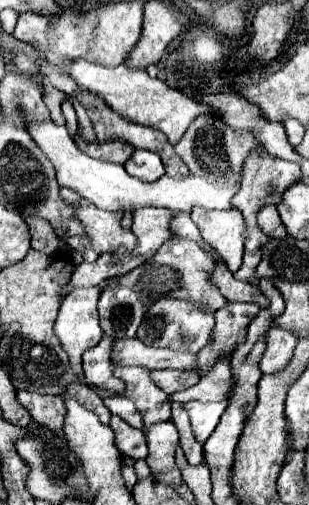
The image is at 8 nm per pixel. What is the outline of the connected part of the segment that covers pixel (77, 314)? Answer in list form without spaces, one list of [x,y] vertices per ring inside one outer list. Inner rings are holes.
[[[91,286],[91,288],[75,288],[71,290],[65,300],[61,302],[61,310],[59,310],[59,316],[55,320],[55,334],[61,342],[61,346],[65,348],[67,356],[69,356],[69,362],[75,370],[75,374],[83,374],[81,370],[81,354],[95,346],[101,336],[103,336],[103,330],[99,328],[99,318],[97,318],[97,300],[99,300],[99,294],[101,294],[103,286]]]

